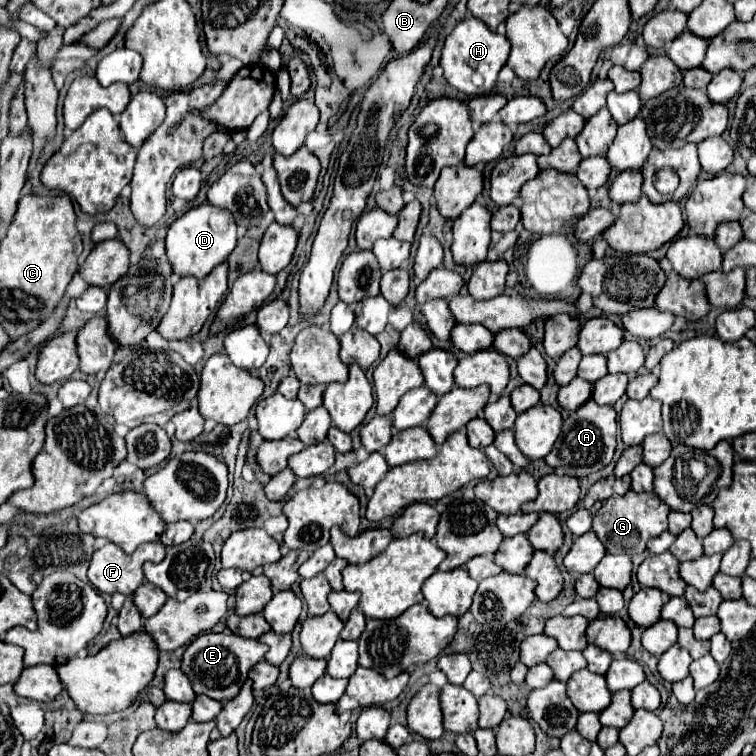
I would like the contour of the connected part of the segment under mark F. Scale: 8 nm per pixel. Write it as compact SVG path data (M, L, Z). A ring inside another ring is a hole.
M159 541L143 543L139 545L131 555L125 555L115 543L107 543L105 547L97 549L93 553L87 577L89 581L97 587L99 593L123 593L123 595L133 595L135 589L143 583L143 563L145 561L163 561L165 557L165 547Z

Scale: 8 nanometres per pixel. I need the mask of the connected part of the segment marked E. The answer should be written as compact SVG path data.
M203 633L193 639L181 657L181 669L189 677L195 693L209 695L221 703L235 697L247 679L247 673L267 653L267 645L257 639L245 639L233 633Z

